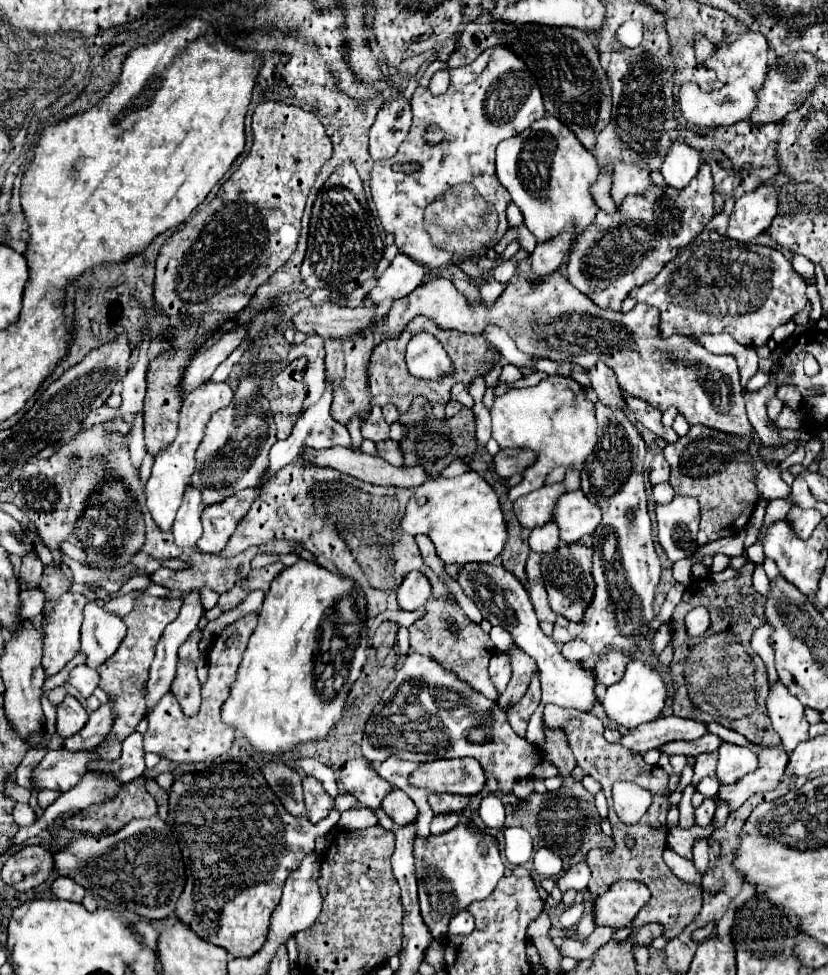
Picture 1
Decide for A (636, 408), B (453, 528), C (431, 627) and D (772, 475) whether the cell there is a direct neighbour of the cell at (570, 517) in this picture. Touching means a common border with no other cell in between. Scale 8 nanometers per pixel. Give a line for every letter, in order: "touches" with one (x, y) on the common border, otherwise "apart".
A: apart
B: apart
C: apart
D: apart

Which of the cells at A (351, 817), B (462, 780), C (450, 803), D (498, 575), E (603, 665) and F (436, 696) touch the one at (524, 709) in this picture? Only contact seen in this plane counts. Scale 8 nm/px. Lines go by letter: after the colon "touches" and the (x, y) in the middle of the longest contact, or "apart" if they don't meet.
A: apart
B: apart
C: apart
D: touches (539, 683)
E: apart
F: touches (511, 727)

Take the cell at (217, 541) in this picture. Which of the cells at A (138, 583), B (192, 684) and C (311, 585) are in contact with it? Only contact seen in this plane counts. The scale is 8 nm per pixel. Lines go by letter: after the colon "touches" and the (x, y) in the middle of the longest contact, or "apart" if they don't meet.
A: apart
B: apart
C: apart

